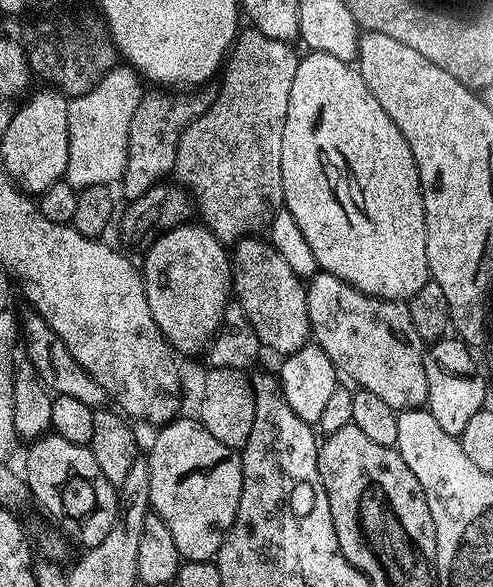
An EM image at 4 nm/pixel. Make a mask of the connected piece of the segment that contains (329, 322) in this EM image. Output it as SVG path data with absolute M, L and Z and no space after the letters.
M318 271L308 281L305 297L312 339L321 345L321 349L330 356L338 369L344 375L346 372L357 386L371 394L376 394L378 398L383 398L387 406L398 410L421 408L428 401L426 357L421 356L423 341L412 324L408 303L400 300L380 300L374 296L368 296L355 290L347 282L335 278L330 272L322 271Z

